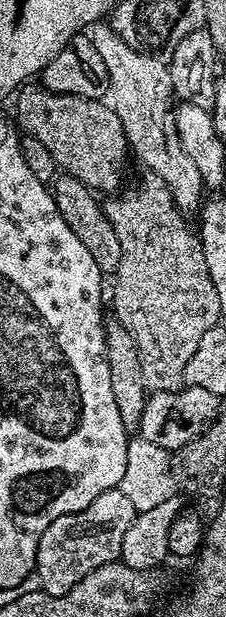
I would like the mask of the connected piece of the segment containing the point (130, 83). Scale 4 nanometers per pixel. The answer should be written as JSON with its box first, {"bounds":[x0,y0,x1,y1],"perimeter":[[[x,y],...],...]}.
{"bounds":[85,20,205,215],"perimeter":[[[106,20],[86,26],[85,35],[93,47],[97,47],[101,60],[105,63],[105,71],[109,71],[107,97],[111,110],[117,119],[121,119],[121,127],[127,136],[127,144],[134,160],[136,157],[144,165],[144,170],[158,175],[161,183],[165,183],[169,195],[173,195],[173,203],[177,203],[184,215],[198,214],[205,200],[205,186],[201,171],[197,171],[197,163],[189,159],[177,135],[176,106],[171,105],[173,90],[170,68],[158,57],[133,51],[133,47],[129,47],[129,43],[125,43],[125,39],[121,39]]]}

